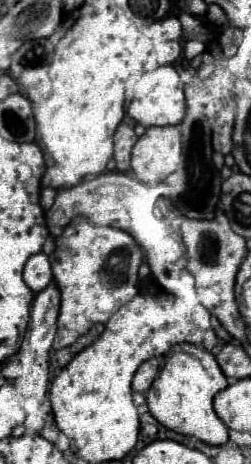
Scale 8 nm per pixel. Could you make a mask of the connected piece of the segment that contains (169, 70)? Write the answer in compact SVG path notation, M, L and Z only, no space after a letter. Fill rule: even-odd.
M168 64L160 66L152 72L142 72L140 80L134 86L134 96L128 106L128 116L142 126L170 126L180 124L186 114L186 100L184 100L184 84L178 72Z

